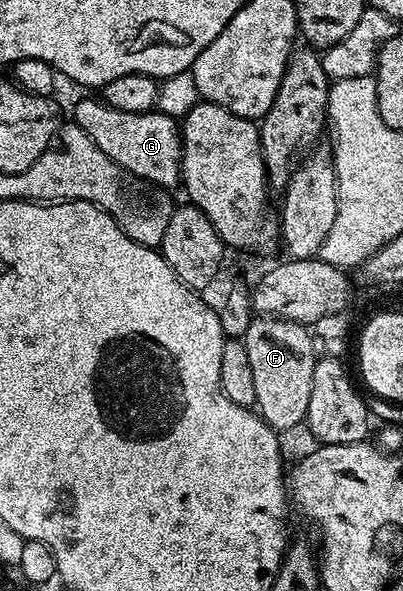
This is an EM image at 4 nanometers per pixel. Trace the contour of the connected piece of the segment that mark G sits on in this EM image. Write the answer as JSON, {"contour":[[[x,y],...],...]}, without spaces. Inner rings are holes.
{"contour":[[[101,98],[82,99],[74,107],[72,122],[84,129],[88,137],[114,162],[123,172],[135,175],[138,179],[147,179],[158,187],[178,187],[182,182],[182,133],[180,123],[175,116],[165,115],[162,111],[151,109],[149,111],[121,111],[110,107]]]}

